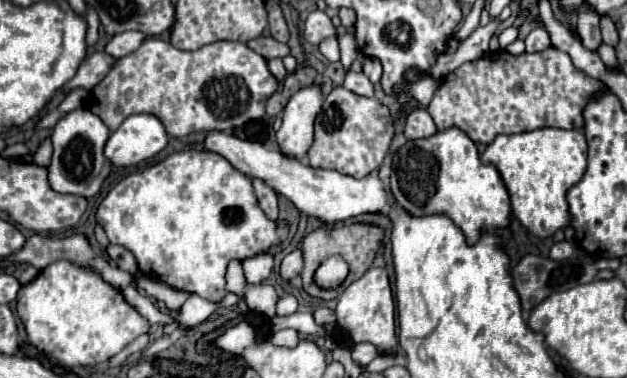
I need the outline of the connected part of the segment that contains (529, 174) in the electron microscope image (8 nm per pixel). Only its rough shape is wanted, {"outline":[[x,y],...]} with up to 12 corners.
{"outline":[[581,130],[501,134],[499,170],[531,234],[569,226],[565,194],[587,168]]}

